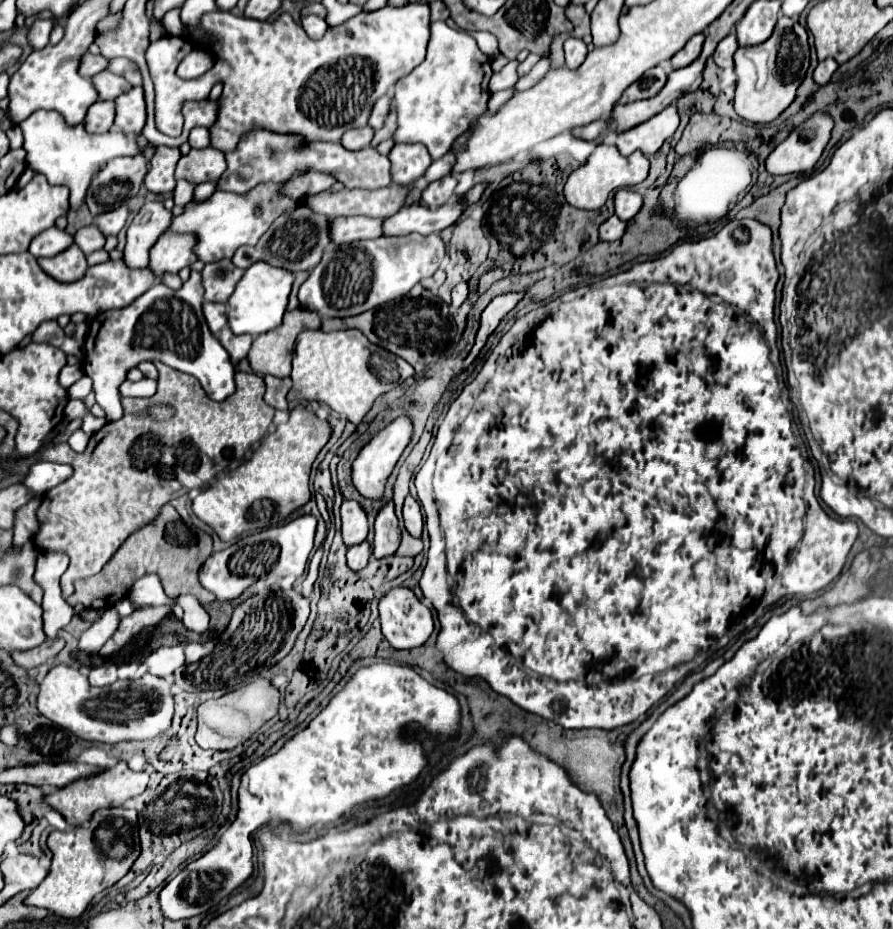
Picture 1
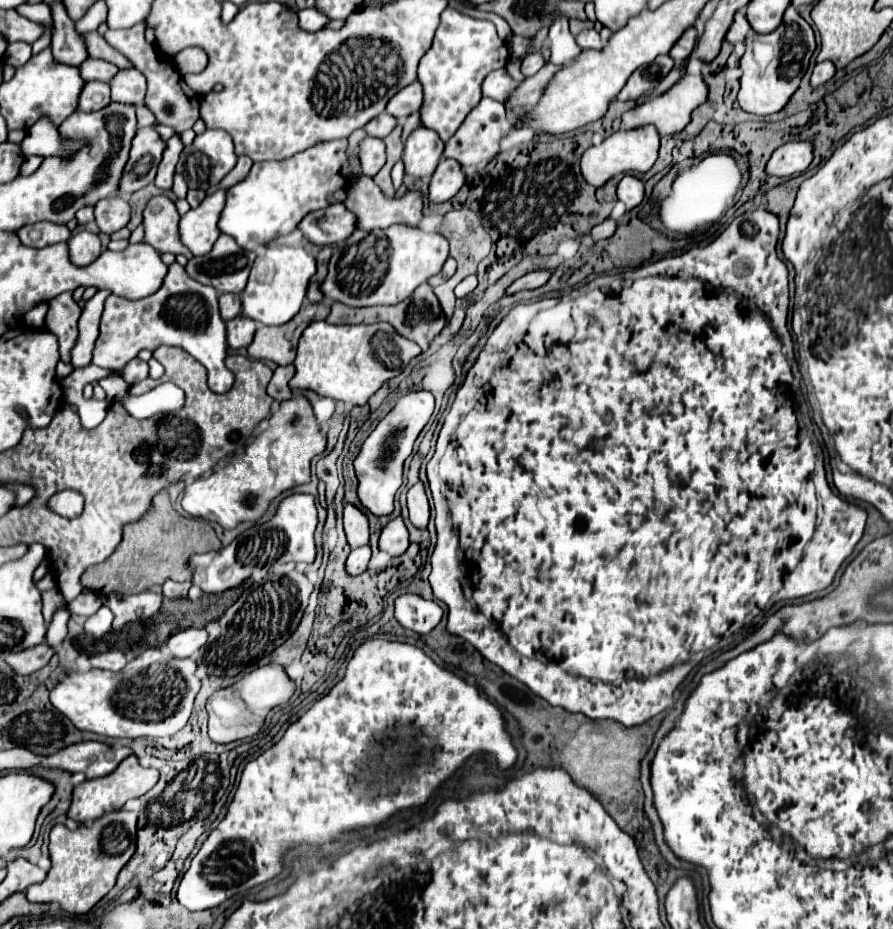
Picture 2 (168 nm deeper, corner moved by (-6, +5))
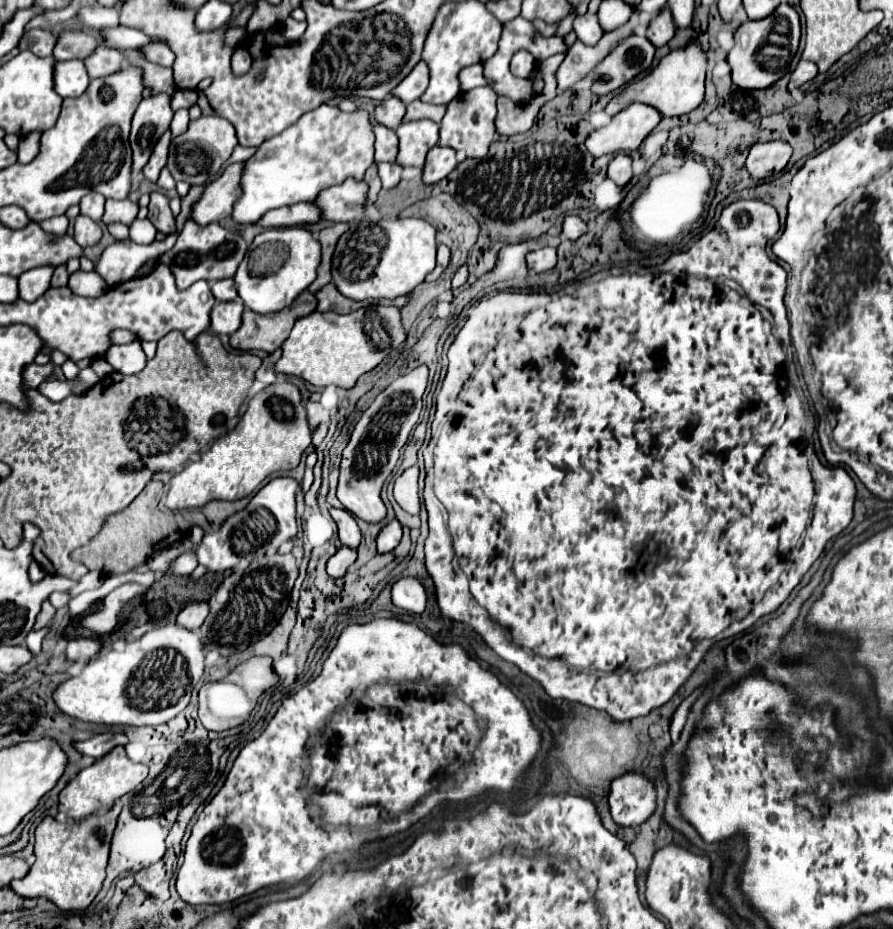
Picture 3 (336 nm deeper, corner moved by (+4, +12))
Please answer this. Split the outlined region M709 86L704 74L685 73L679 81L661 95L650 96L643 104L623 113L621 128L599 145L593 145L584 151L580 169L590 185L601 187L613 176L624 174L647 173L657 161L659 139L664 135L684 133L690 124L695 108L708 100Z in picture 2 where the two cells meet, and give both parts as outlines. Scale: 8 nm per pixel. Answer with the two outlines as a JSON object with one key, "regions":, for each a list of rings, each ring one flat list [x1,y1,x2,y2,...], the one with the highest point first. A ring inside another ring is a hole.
{"regions":[[[686,72,665,93,657,96,651,95,643,104,638,104,634,109,625,111,620,126,623,129,635,129,640,125,655,124,660,137,673,134,681,136,685,127,690,124,695,108,707,102,708,93,709,86,703,73,689,74]],[[655,124,640,125,635,129,620,128,599,145,584,151,580,162,583,177,590,185,601,187,616,175,647,173,658,159,659,139]]]}

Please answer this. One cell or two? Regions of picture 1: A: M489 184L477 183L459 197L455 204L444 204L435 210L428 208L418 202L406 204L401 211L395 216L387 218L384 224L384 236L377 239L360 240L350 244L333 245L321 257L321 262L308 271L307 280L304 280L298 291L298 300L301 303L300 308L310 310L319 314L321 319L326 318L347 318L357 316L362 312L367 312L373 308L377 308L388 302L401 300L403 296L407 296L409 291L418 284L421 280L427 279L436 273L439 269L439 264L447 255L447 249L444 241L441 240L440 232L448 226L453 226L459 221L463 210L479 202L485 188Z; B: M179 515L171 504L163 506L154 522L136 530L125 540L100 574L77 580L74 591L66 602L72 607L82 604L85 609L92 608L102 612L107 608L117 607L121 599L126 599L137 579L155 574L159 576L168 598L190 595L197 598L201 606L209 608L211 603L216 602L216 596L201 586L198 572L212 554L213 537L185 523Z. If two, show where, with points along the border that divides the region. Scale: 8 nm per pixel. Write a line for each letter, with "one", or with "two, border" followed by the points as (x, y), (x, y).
A: two, border (438, 233), (422, 235), (413, 232), (405, 235), (384, 235)
B: one

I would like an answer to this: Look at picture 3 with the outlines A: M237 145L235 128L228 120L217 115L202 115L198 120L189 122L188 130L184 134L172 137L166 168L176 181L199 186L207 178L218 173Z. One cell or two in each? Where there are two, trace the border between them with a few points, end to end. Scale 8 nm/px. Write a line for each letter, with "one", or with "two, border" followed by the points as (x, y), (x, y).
A: one

